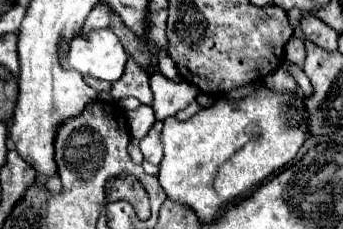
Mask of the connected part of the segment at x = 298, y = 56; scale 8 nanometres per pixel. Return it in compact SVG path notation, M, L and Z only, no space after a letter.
M291 38L285 44L285 58L291 60L293 64L297 64L297 66L303 66L303 62L305 62L305 46L303 46L303 42L297 40L297 38Z

